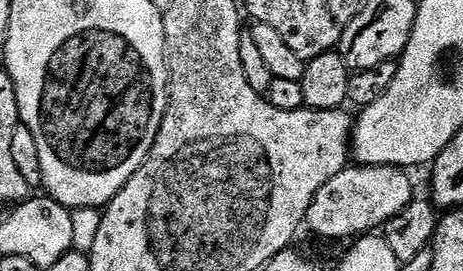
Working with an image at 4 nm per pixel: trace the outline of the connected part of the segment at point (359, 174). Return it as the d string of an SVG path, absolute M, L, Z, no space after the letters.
M355 164L342 169L340 175L334 175L316 191L316 199L312 199L306 212L305 228L310 228L318 237L331 237L334 241L381 230L386 222L400 215L400 211L415 200L414 185L406 173L409 172L397 165Z

